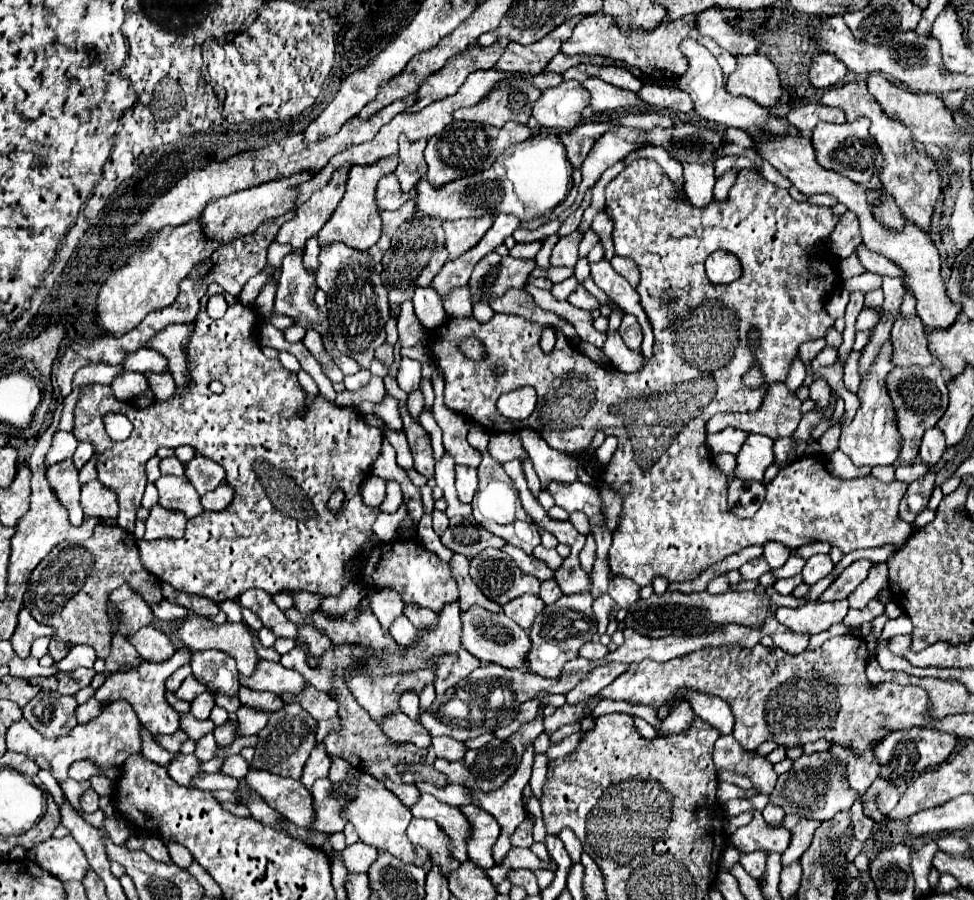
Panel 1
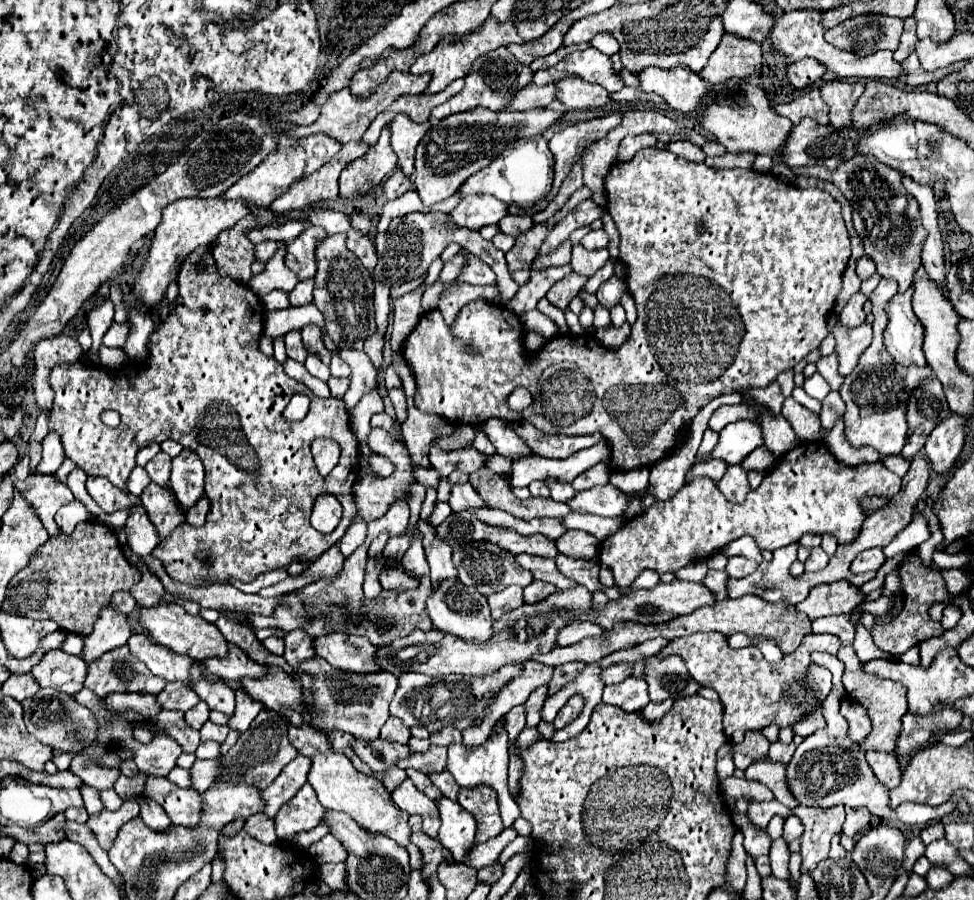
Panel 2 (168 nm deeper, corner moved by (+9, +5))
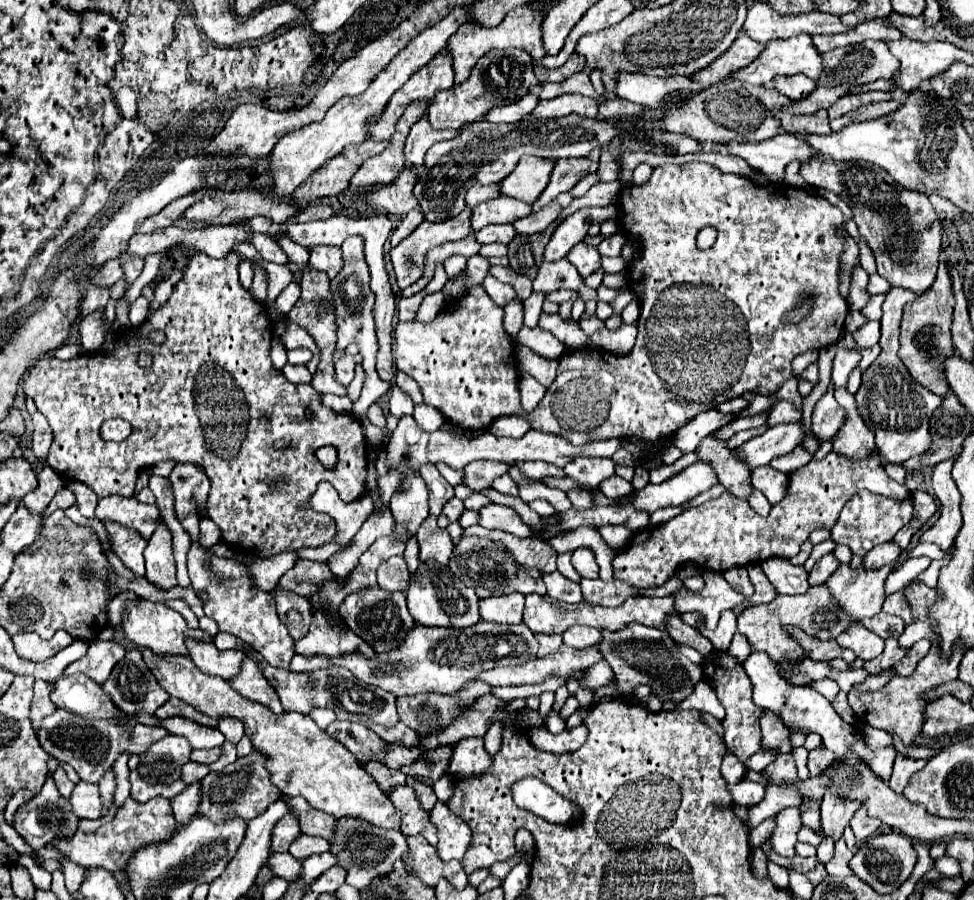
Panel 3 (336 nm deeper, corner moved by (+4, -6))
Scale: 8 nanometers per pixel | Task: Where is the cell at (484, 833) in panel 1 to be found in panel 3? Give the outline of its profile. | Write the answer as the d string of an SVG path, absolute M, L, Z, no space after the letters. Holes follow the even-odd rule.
M436 803L434 809L430 811L430 823L434 823L436 831L438 831L438 857L442 861L452 861L452 859L462 859L470 839L472 839L472 831L466 823L460 821L460 817L456 817L444 803Z

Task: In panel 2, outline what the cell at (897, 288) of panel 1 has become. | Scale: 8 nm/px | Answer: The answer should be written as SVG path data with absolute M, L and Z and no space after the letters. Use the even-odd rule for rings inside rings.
M881 280L879 286L873 290L869 300L873 302L873 342L871 346L861 354L859 364L855 370L845 378L839 394L843 402L847 404L843 422L845 422L845 436L851 446L873 446L883 458L891 454L899 454L905 436L907 436L907 420L905 420L905 408L911 388L917 388L925 378L933 376L931 368L915 368L915 366L901 366L897 364L883 346L883 330L887 328L887 312L885 306L891 300L891 296L897 294L897 282L895 280ZM893 390L893 404L885 404L887 394Z

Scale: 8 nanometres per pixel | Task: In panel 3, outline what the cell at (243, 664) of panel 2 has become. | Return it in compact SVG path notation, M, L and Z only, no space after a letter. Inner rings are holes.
M186 639L186 647L188 647L188 655L192 657L192 661L196 663L196 667L200 671L222 677L226 681L232 679L240 671L240 663L246 657L238 649L218 651L212 641L204 643L204 641L196 641L196 639Z

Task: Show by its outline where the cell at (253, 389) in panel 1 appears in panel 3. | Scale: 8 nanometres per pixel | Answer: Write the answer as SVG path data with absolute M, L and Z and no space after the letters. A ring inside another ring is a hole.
M202 251L196 253L186 269L184 269L184 275L182 279L174 285L174 291L170 295L170 299L158 307L156 311L152 311L152 315L138 327L138 329L122 329L118 331L120 335L116 335L116 349L112 353L82 353L70 361L60 361L56 357L40 357L36 365L32 365L32 369L28 371L28 375L24 377L22 385L24 385L24 395L34 399L34 405L38 407L38 411L42 415L46 415L46 419L50 421L50 427L54 431L54 441L52 441L52 447L50 447L50 455L48 455L48 463L50 467L60 473L64 479L70 479L70 481L80 481L84 485L88 485L98 497L108 497L108 495L120 495L120 497L130 497L134 493L134 485L136 485L136 479L138 479L138 473L142 469L150 469L154 467L156 463L160 461L176 461L176 463L194 463L194 465L202 465L204 467L204 473L208 475L210 479L211 489L208 493L208 501L206 501L206 509L208 509L208 517L222 529L222 541L228 543L230 547L242 547L242 549L254 549L258 555L262 557L272 557L280 551L298 551L302 547L320 547L320 545L326 545L328 541L334 539L336 535L336 523L330 515L324 515L324 513L316 513L312 511L308 499L312 497L312 493L316 491L316 485L320 481L328 481L336 487L338 495L342 501L350 503L350 501L356 501L360 499L364 493L366 493L366 477L368 477L368 459L366 459L366 439L364 439L364 433L362 433L362 427L360 427L360 419L356 419L352 413L336 413L328 407L324 407L320 403L320 393L316 389L312 389L310 385L294 385L290 383L282 371L274 369L272 365L272 359L270 359L270 341L272 341L272 321L270 317L266 315L268 309L254 301L254 297L240 285L240 279L238 279L238 265L240 265L240 255L230 251L226 257L222 259L214 259L214 257L208 257L204 255ZM154 329L162 329L166 333L166 343L164 345L154 345L148 335L150 331ZM140 351L150 351L154 355L154 367L150 369L142 369L136 359L138 359L138 353ZM306 407L310 407L314 411L314 417L308 419L306 417ZM106 419L126 419L128 423L132 423L132 435L122 441L122 443L112 443L112 441L104 441L100 437L100 425L106 421ZM320 447L334 447L336 453L338 453L338 461L334 465L334 469L324 469L320 467L320 461L316 457L316 451ZM212 449L238 449L234 457L218 457Z

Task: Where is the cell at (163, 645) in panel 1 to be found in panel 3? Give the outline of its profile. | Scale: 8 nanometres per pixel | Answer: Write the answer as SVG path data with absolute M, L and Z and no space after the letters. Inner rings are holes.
M142 649L142 655L158 685L170 697L182 699L210 717L240 719L244 723L244 735L252 741L252 747L268 759L266 767L270 771L272 785L276 785L286 797L302 795L312 807L332 817L352 815L382 829L400 827L400 811L386 799L376 781L358 765L356 757L344 745L328 737L308 715L276 715L260 703L242 699L242 695L236 695L224 679L202 673L188 655L156 655L148 649Z

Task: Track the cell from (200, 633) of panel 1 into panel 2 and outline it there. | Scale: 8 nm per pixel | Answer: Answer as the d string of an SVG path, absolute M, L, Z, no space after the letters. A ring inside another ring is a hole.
M159 604L155 608L141 608L141 624L147 628L149 636L171 648L177 654L191 656L193 660L205 660L211 656L227 656L227 642L219 628L201 616L189 616L179 604Z

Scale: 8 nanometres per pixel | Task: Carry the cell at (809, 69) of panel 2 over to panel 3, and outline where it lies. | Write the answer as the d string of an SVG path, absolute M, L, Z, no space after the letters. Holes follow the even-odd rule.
M790 75L790 77L780 77L774 79L774 87L788 99L798 101L804 99L812 93L812 89L816 87L816 83L812 79L808 79L806 75Z

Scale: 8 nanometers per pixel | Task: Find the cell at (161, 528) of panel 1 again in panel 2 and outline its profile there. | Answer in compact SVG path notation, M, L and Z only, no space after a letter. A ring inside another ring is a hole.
M135 506L131 510L131 516L127 520L127 538L129 538L129 548L133 548L135 554L147 556L153 552L153 548L161 542L159 534L155 532L155 524L151 524L147 512L143 506Z

